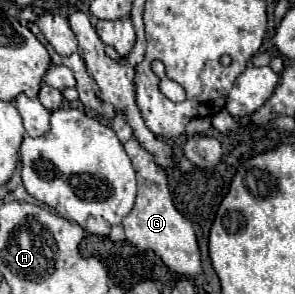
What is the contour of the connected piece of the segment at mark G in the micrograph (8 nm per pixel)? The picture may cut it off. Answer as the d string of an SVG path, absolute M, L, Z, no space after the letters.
M131 138L125 142L125 152L131 158L133 168L137 168L137 200L129 216L123 220L125 238L137 246L139 250L153 250L167 268L171 268L177 274L185 276L197 276L201 274L201 254L197 246L197 238L193 232L191 222L177 212L177 208L171 202L171 192L167 184L167 172L163 166L159 166L137 138Z

